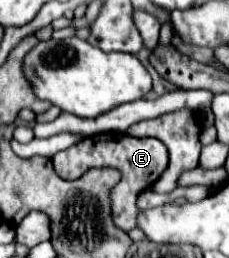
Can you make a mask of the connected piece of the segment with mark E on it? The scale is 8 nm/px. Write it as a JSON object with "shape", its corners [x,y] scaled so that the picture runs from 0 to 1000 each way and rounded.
{"shape":[[[419,519],[384,527],[376,543],[349,543],[332,566],[253,589],[236,612],[236,651],[253,682],[288,698],[328,698],[328,674],[367,674],[393,651],[515,651],[533,667],[533,698],[489,729],[489,837],[498,868],[541,884],[550,899],[594,884],[594,845],[603,845],[603,798],[594,775],[638,736],[664,721],[707,667],[734,643],[734,581],[690,535],[576,535],[550,519]]]}

